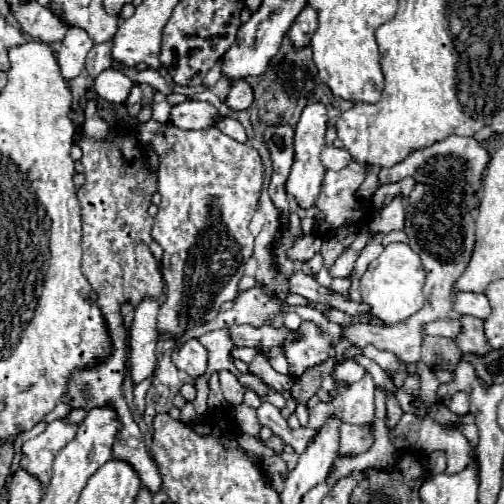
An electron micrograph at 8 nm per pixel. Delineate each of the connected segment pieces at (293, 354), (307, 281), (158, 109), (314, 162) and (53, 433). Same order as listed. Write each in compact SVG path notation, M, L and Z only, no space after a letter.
M302 321L296 335L298 339L286 339L282 347L290 363L290 377L302 377L310 367L324 363L332 349L328 335L312 321Z
M296 271L292 273L292 277L288 279L290 283L290 293L298 293L302 297L306 297L308 301L312 303L326 303L334 309L340 309L352 317L358 317L362 311L370 311L366 303L354 303L354 301L348 301L344 299L342 295L326 289L326 287L320 287L316 277L310 277L310 275L304 275L302 271Z
M154 91L154 103L152 103L152 117L156 119L156 121L160 121L160 123L166 123L168 119L170 119L170 109L172 109L172 105L168 103L168 99L162 95L162 93L158 93L158 91Z
M310 103L304 107L302 115L300 115L300 121L296 125L296 137L294 137L294 165L292 165L292 171L288 175L288 181L286 181L286 191L290 195L294 195L300 203L302 209L308 209L314 205L318 193L320 193L320 185L322 185L322 179L324 179L324 165L320 163L320 151L324 149L324 131L326 131L326 123L328 123L328 117L326 117L326 107L322 103Z
M52 421L40 435L24 441L20 467L38 477L46 489L52 477L54 457L72 441L78 425L66 425L64 421Z

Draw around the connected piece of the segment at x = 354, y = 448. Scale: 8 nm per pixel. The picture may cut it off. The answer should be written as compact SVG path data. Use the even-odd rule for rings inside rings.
M342 423L340 425L340 449L338 449L338 453L342 457L356 457L356 455L368 451L372 441L374 441L374 435L372 435L370 427Z

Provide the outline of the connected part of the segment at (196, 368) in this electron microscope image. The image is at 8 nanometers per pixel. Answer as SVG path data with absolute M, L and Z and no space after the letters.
M190 339L190 341L186 341L186 345L182 345L174 351L172 361L180 371L186 371L192 379L198 379L206 373L208 349L200 341Z

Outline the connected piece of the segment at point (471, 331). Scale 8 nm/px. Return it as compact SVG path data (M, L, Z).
M462 315L460 317L460 333L454 337L454 343L462 353L476 353L476 355L486 355L490 351L486 335L484 335L484 321L476 317Z

